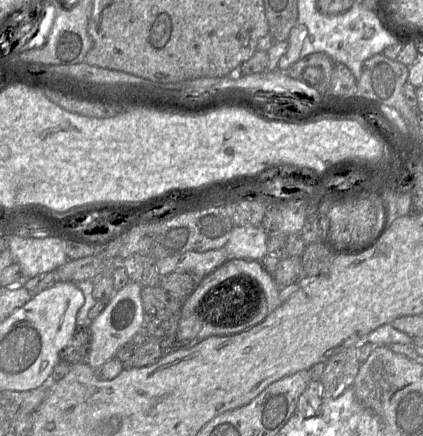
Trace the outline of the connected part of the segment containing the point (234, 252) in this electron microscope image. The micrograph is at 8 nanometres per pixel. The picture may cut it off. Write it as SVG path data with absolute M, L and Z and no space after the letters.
M261 225L234 226L224 246L230 259L261 260L267 253L268 233Z

